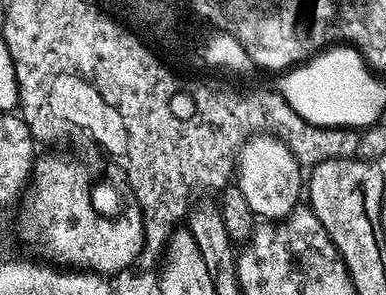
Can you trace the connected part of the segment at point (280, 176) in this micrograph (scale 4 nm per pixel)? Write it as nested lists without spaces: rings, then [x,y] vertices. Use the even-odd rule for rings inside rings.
[[[258,132],[245,139],[237,149],[235,184],[243,192],[254,215],[261,220],[285,218],[303,198],[303,167],[276,134]]]

